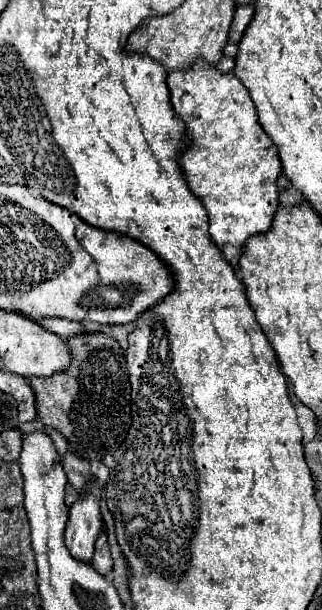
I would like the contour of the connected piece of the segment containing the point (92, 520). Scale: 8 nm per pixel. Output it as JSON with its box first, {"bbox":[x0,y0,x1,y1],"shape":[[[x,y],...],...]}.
{"bbox":[65,477,103,563],"shape":[[[93,477],[89,493],[79,497],[69,507],[65,545],[73,553],[73,557],[87,561],[87,563],[93,557],[93,545],[95,545],[95,539],[97,539],[101,525],[103,525],[99,497],[101,497],[101,487],[97,485],[97,479]]]}

